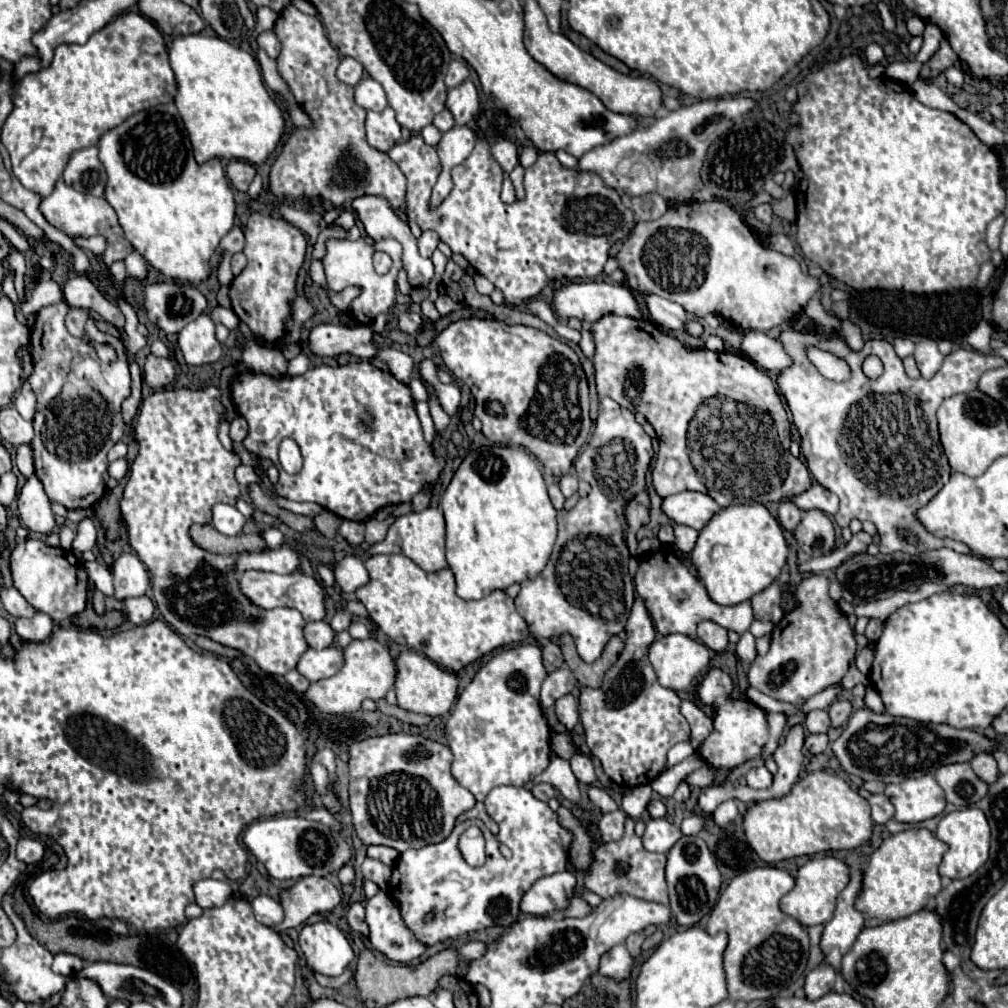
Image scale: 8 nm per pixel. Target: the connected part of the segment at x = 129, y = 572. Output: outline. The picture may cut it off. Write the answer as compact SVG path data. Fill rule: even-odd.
M121 552L121 556L113 562L111 574L115 578L115 598L131 598L131 596L143 596L149 586L149 572L145 570L143 562L131 554Z

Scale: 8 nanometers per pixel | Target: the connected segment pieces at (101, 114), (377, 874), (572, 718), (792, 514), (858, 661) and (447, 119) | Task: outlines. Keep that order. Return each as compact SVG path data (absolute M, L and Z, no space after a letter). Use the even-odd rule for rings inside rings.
M141 14L123 16L121 26L105 26L85 44L61 44L47 68L25 74L17 84L13 96L15 108L1 132L3 146L11 156L13 174L27 190L37 192L43 198L49 196L73 152L95 146L105 132L123 124L131 114L153 108L157 104L173 102L175 92L175 78L169 66L163 36L155 24Z
M365 858L363 866L361 866L361 874L363 874L365 880L375 882L381 890L387 890L387 884L389 884L389 878L391 878L391 868L381 864L379 860Z
M567 694L555 702L555 712L561 724L565 724L567 730L573 730L573 726L579 722L579 710L577 710L577 700Z
M781 502L779 506L779 522L787 532L793 532L801 522L801 512L795 510L793 502Z
M865 646L865 648L857 654L857 658L855 658L855 666L857 666L863 674L867 674L867 672L871 670L871 662L873 662L873 650L871 650L869 646Z
M445 108L445 110L441 110L441 112L435 116L433 126L435 126L435 128L439 128L441 132L447 132L447 130L451 130L451 128L455 126L455 120L451 118L451 112Z

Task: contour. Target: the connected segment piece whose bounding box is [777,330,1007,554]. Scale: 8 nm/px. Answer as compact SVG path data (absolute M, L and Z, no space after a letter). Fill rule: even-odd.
M785 330L779 336L779 342L783 342L785 350L791 354L793 358L793 366L783 370L779 374L779 390L785 394L787 398L787 406L793 414L793 422L801 434L801 454L807 462L807 468L813 472L813 478L829 488L831 492L835 492L841 500L841 508L835 514L835 522L845 528L849 526L849 522L853 518L865 522L873 522L879 530L881 536L881 554L893 554L893 552L905 552L905 554L919 554L923 550L935 550L935 548L951 548L959 554L973 554L969 546L965 546L963 542L955 542L951 538L937 538L933 534L929 534L925 530L925 526L917 520L917 510L923 508L943 486L945 480L949 480L949 462L943 454L941 442L939 442L939 432L937 432L937 418L935 412L941 406L941 402L957 392L971 392L977 388L977 382L981 378L981 374L985 370L991 368L1001 368L1007 362L1003 358L997 356L985 356L981 352L969 350L969 348L957 348L951 354L945 356L945 362L941 366L941 370L935 374L935 378L925 380L925 378L917 378L911 380L905 370L903 370L903 362L901 358L895 354L893 346L885 340L871 340L865 342L861 352L853 352L843 340L817 340L817 334L803 334L803 332L793 332L793 330ZM809 346L815 348L831 348L831 352L839 358L843 358L849 368L851 368L851 378L845 382L833 382L823 378L817 368L809 362L807 358L807 350ZM867 356L877 356L885 370L877 380L871 380L863 374L861 364ZM897 526L907 528L909 532L913 532L915 536L921 538L919 546L911 546L905 544L899 536L897 536Z

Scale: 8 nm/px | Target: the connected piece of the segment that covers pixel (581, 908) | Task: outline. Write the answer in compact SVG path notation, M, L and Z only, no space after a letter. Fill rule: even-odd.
M573 898L571 904L559 912L559 918L581 918L587 912L591 912L591 906L581 898Z

